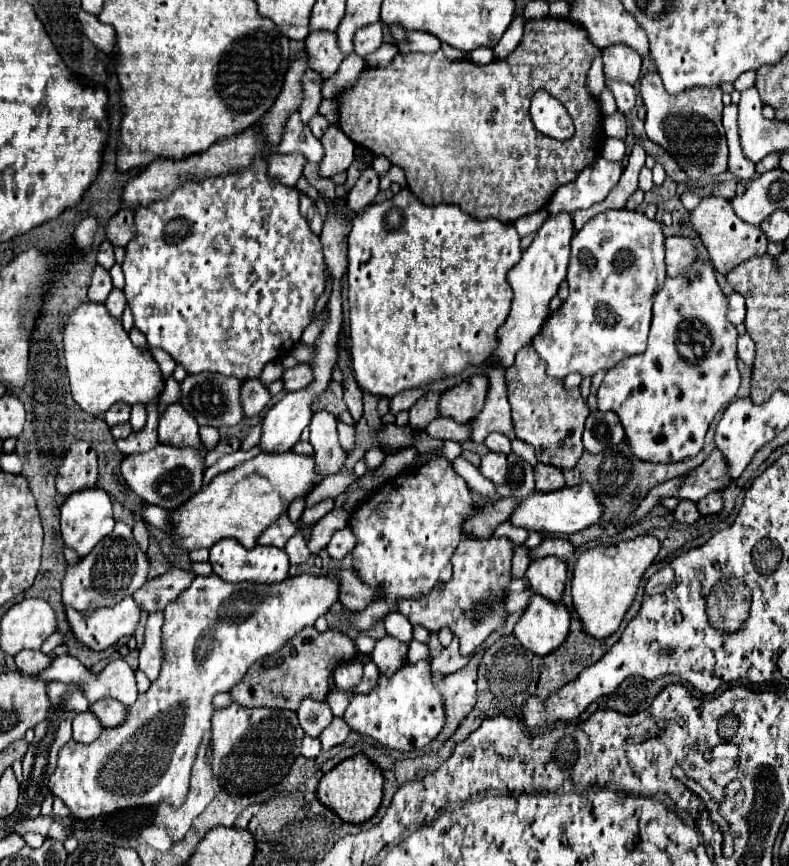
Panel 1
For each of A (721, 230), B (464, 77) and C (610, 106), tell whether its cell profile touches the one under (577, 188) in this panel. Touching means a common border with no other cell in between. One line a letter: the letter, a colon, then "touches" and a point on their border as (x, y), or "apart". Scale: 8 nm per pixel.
A: apart
B: touches (573, 180)
C: apart

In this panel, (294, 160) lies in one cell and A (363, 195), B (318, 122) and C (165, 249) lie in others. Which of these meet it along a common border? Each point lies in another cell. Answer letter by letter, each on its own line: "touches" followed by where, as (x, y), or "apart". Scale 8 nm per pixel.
A: apart
B: apart
C: touches (274, 179)

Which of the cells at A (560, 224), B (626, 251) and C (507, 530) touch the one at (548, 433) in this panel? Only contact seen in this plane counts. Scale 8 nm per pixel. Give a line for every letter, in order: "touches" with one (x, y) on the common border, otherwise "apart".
A: touches (516, 353)
B: touches (544, 364)
C: apart

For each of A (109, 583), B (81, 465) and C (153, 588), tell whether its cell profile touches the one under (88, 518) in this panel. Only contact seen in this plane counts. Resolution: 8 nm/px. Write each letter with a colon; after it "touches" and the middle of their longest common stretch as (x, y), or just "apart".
A: touches (100, 541)
B: touches (82, 491)
C: apart

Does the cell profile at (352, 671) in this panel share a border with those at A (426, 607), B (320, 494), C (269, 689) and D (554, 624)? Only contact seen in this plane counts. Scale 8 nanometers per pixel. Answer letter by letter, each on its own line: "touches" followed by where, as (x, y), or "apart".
A: apart
B: apart
C: touches (337, 668)
D: apart

